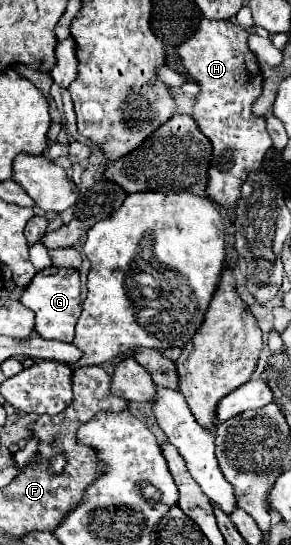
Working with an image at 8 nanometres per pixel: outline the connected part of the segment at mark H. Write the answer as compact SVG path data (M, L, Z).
M200 17L196 33L176 47L176 55L182 59L186 73L202 87L196 95L192 117L214 145L206 193L210 199L228 209L230 219L234 219L232 209L240 199L242 179L248 171L260 167L266 151L272 147L272 139L266 133L266 119L252 113L252 103L262 93L262 73L246 41L248 33L240 25Z

